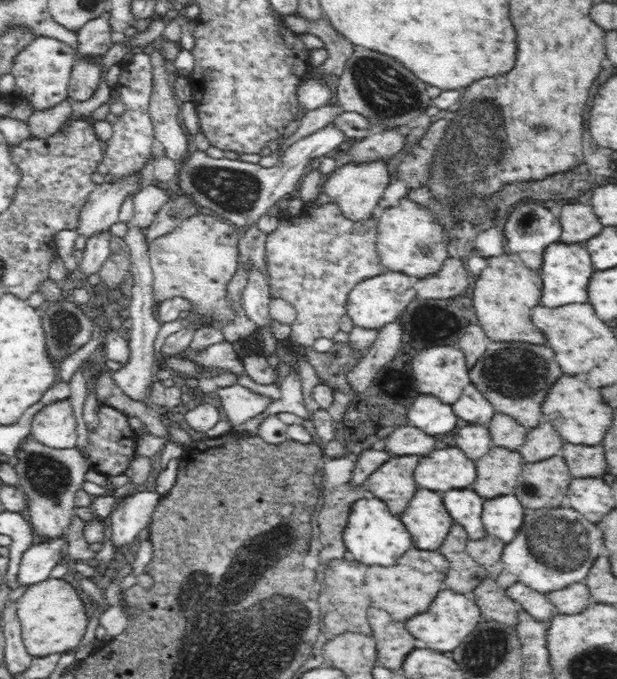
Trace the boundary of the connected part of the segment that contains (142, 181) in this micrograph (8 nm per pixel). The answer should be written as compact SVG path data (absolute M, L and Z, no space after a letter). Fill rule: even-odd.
M146 168L137 176L124 177L110 183L102 183L87 198L79 212L80 224L76 233L90 239L108 231L112 224L120 222L120 206L124 199L147 183Z

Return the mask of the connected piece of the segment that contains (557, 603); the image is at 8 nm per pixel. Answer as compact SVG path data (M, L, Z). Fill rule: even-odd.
M574 582L562 590L554 590L553 593L546 593L550 602L557 608L559 614L578 614L582 612L591 602L588 585L586 582Z

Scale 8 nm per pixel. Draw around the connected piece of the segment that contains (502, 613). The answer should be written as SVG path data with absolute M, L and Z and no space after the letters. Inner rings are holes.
M490 576L478 584L471 596L480 607L485 620L494 620L508 627L518 624L518 612L521 604L517 600L512 600L505 593L505 589L500 588Z

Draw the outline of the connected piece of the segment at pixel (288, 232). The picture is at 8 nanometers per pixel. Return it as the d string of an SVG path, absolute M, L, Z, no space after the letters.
M329 202L317 206L304 203L302 214L292 219L279 220L278 228L267 235L265 245L265 260L268 264L269 292L273 298L282 298L292 304L297 310L295 321L291 324L290 340L298 352L298 366L300 383L302 383L302 398L310 416L319 409L312 391L321 383L316 370L308 360L308 350L314 346L318 338L334 338L340 330L340 319L346 314L346 301L350 292L368 278L378 276L384 272L383 264L377 252L377 220L371 216L369 220L354 222L341 215L337 204Z

